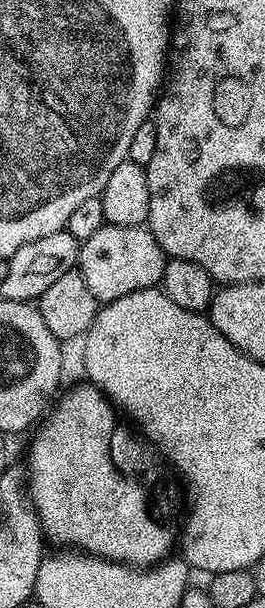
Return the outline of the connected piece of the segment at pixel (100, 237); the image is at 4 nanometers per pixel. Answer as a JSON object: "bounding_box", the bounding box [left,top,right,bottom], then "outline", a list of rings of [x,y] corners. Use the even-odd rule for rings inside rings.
{"bounding_box":[77,223,168,303],"outline":[[[104,223],[94,235],[79,246],[77,268],[89,291],[100,303],[116,301],[142,289],[154,289],[163,280],[168,258],[151,230],[134,225],[117,227]]]}

